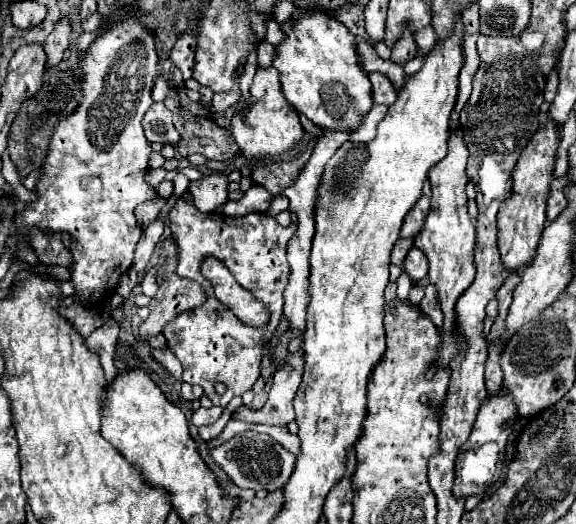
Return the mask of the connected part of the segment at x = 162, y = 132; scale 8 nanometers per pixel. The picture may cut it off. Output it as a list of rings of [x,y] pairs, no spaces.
[[[152,103],[152,107],[142,119],[142,127],[148,141],[170,143],[170,145],[176,145],[180,141],[180,135],[172,123],[172,113],[162,103]]]

